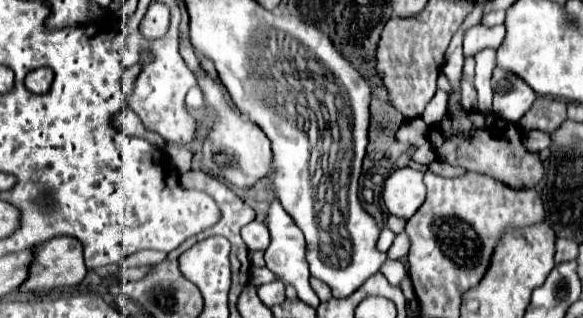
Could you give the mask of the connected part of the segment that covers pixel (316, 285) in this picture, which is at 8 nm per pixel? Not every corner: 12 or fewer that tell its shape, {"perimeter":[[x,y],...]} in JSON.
{"perimeter":[[316,278],[310,280],[322,302],[332,298],[330,288]]}

